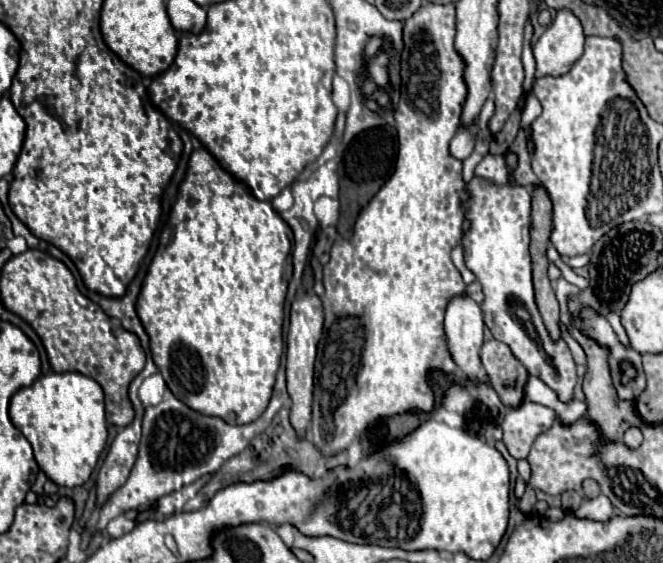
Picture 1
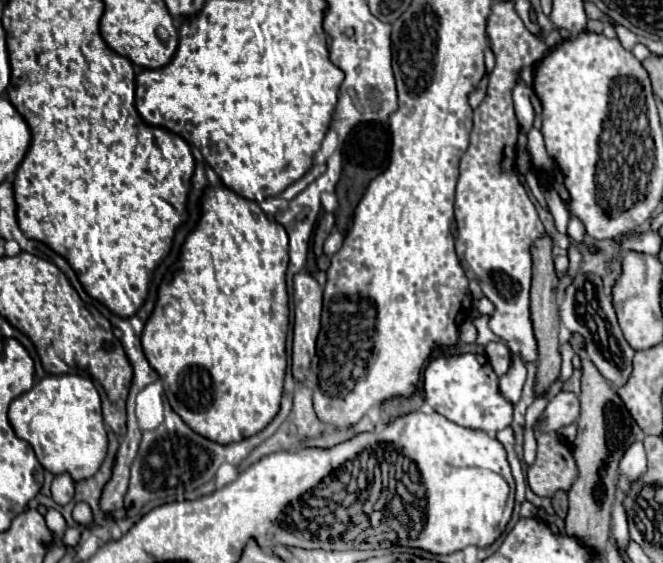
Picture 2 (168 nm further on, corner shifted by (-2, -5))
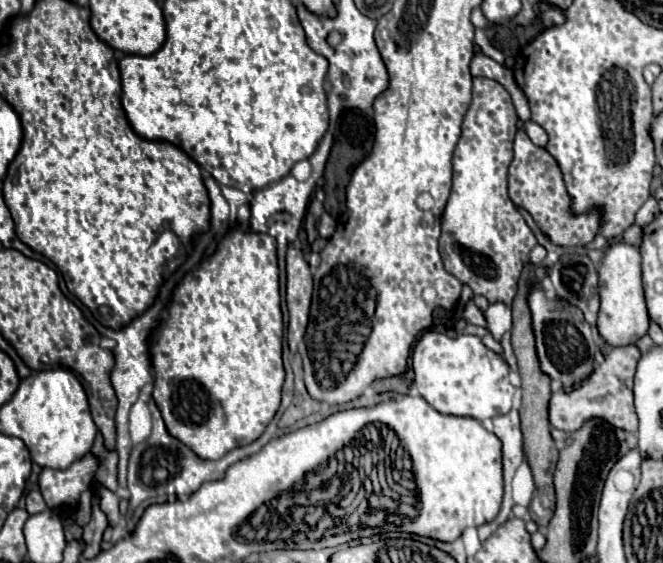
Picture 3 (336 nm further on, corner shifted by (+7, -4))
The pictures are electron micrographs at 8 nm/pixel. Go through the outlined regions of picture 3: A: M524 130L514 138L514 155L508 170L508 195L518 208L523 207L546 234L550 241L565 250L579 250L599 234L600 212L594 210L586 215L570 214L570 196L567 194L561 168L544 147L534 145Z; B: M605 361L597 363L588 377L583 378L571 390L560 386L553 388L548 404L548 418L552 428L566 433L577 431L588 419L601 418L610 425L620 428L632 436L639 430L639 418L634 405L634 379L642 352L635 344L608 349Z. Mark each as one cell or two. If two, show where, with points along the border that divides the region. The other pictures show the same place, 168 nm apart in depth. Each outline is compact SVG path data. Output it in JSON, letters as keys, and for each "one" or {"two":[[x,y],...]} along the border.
{"A":"one","B":"one"}

